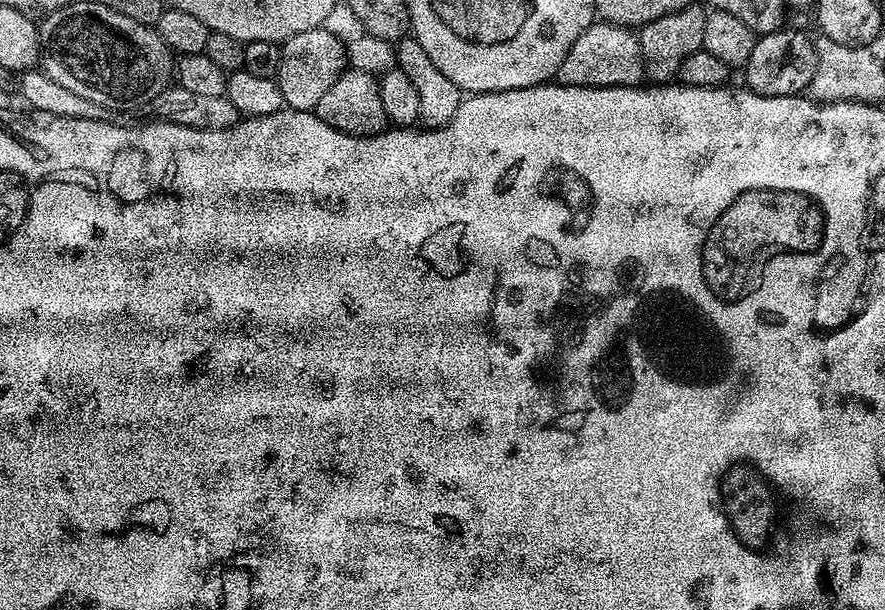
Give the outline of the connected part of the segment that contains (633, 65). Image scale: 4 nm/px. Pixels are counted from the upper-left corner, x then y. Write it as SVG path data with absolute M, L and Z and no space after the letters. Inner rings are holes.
M593 22L570 46L566 62L556 71L555 79L566 86L579 88L634 88L646 80L640 37L633 29L607 22Z

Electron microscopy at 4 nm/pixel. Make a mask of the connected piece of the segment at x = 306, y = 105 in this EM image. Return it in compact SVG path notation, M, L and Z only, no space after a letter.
M323 26L302 30L302 34L294 34L283 41L274 79L282 90L285 105L298 112L313 111L318 98L322 98L322 94L326 94L326 90L330 90L330 86L334 86L336 79L346 71L347 62L346 45Z

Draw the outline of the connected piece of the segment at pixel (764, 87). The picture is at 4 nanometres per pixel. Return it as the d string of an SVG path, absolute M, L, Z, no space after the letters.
M785 26L776 32L763 33L757 39L754 51L750 53L750 58L742 69L743 83L749 92L763 96L798 96L811 89L817 66L818 54L813 37Z

